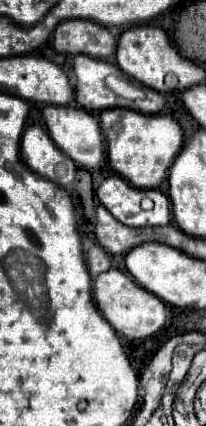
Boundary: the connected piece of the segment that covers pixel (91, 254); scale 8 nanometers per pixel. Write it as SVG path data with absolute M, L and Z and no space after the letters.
M93 246L87 252L87 266L89 266L91 276L97 278L97 274L107 272L111 268L111 258L109 258L109 254L101 246Z

